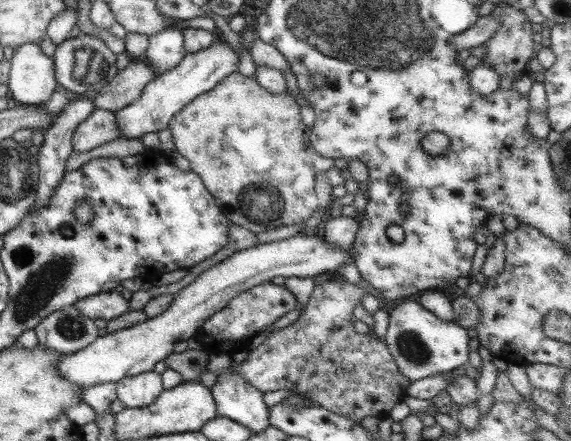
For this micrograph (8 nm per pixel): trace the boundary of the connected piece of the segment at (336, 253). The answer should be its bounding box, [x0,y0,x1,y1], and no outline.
[56,234,351,386]

